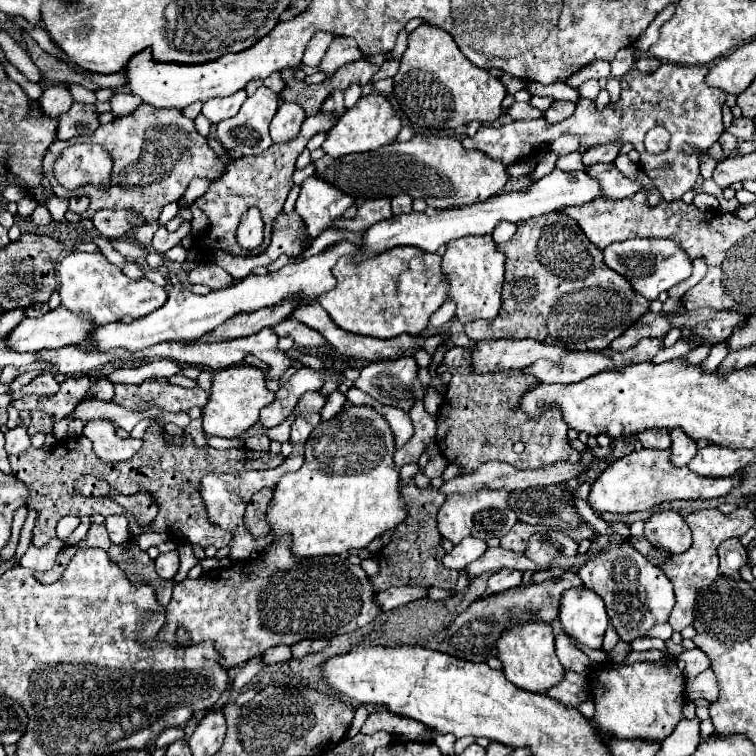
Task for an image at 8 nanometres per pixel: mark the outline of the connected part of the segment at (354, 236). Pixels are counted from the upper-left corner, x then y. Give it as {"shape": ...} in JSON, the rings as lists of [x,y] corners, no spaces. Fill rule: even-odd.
{"shape":[[[334,228],[326,229],[313,241],[308,249],[306,249],[298,258],[294,260],[294,262],[300,263],[305,259],[308,259],[309,257],[320,253],[326,247],[342,240],[351,242],[360,241],[363,233],[365,233],[365,231],[351,232],[347,230],[337,230]]]}

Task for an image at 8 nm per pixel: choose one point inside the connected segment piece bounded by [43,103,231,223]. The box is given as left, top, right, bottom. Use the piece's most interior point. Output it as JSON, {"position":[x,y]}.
{"position":[156,152]}

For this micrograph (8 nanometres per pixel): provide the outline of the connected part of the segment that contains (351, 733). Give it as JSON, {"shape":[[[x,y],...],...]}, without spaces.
{"shape":[[[361,705],[361,707],[357,707],[355,709],[355,717],[353,717],[353,723],[351,723],[351,727],[349,727],[349,731],[347,731],[347,737],[355,737],[357,733],[359,733],[359,729],[361,729],[361,725],[365,723],[365,719],[367,719],[367,709]]]}

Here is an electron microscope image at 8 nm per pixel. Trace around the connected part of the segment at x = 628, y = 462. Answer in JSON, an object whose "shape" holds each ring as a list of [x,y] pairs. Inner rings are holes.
{"shape":[[[641,449],[633,451],[615,463],[611,463],[593,483],[587,501],[597,513],[635,513],[649,511],[655,505],[673,499],[713,499],[727,495],[735,485],[739,485],[739,475],[725,479],[699,477],[687,467],[673,467],[669,463],[669,449]]]}

